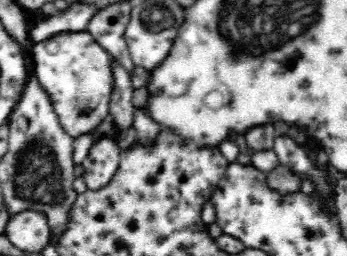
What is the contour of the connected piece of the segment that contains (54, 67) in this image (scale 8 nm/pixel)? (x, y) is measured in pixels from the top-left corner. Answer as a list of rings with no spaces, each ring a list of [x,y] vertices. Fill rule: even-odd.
[[[86,31],[58,34],[32,45],[32,50],[33,70],[44,91],[48,90],[63,129],[74,138],[94,130],[108,116],[110,94],[115,90],[115,59]]]

